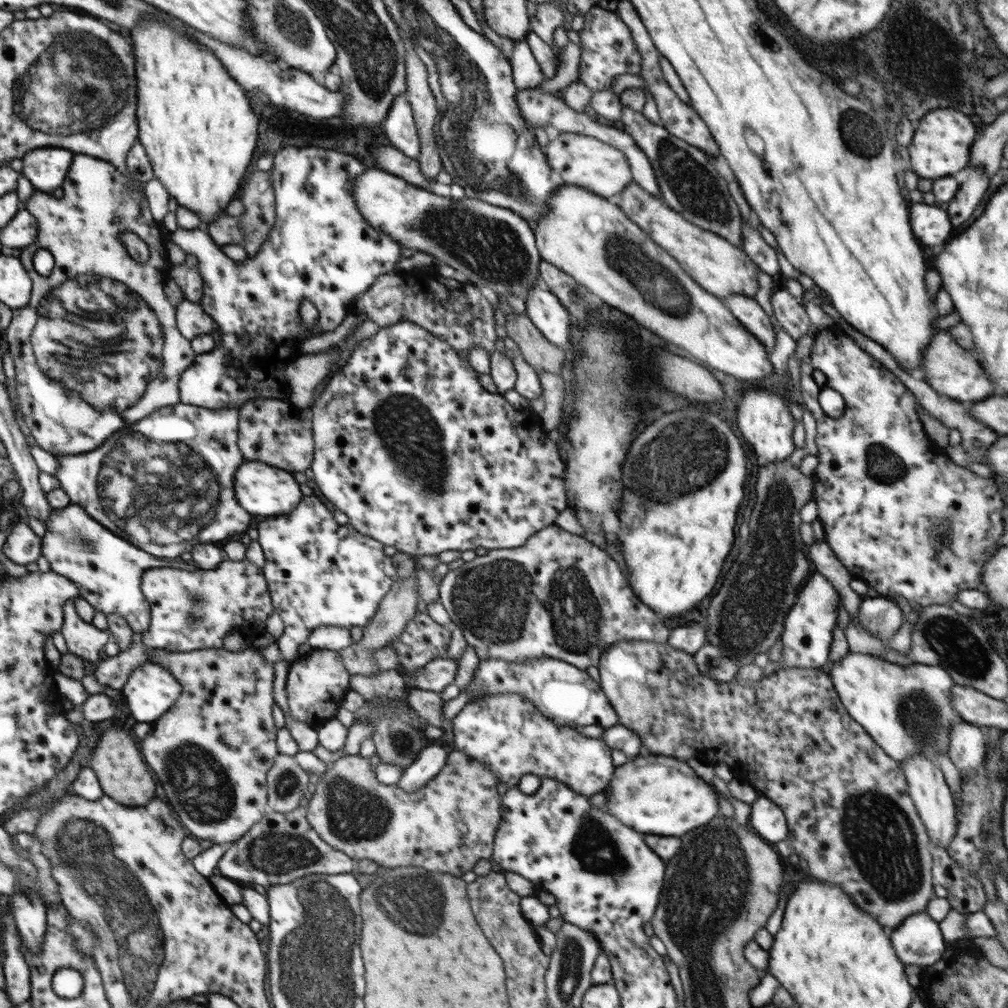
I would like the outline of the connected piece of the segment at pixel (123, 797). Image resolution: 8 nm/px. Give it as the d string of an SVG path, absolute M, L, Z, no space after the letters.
M107 729L100 736L90 766L98 777L104 795L115 799L117 803L127 807L144 806L156 796L156 782L150 776L136 742L120 729Z

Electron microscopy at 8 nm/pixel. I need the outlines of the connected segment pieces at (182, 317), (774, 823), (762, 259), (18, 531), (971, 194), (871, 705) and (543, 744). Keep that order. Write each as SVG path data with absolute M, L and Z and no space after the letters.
M183 299L176 307L179 331L184 338L192 340L205 335L209 337L214 330L214 319L200 306L199 302Z
M758 796L752 804L749 818L751 826L764 841L776 844L786 841L788 837L788 826L786 818L777 804L769 798Z
M751 220L750 224L743 223L742 232L743 251L757 264L757 268L770 276L779 274L780 265L778 265L775 248L764 241L756 229L755 220Z
M12 523L2 552L16 564L36 562L42 555L43 542L26 523Z
M968 166L968 179L959 185L956 196L948 202L948 216L952 220L952 226L960 226L966 222L976 206L982 202L986 190L988 190L989 176L982 167Z
M849 653L827 668L835 691L840 697L848 714L861 724L878 746L885 750L901 766L916 753L925 752L925 757L937 764L937 754L948 753L950 744L950 727L963 718L951 703L951 688L955 683L950 673L939 666L914 663L904 667L896 663L880 659L871 654Z
M502 693L469 701L453 718L452 725L448 726L453 726L452 749L485 764L497 778L497 782L504 782L509 788L517 786L524 774L535 774L538 777L555 778L578 794L589 797L608 788L615 769L611 748L602 738L586 737L575 727L557 725L553 720L546 718L532 701L519 694Z

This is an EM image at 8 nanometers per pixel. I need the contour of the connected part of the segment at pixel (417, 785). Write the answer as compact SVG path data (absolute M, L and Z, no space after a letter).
M428 741L419 752L418 758L403 770L397 787L404 792L416 792L429 780L432 780L441 768L444 768L448 758L448 751L441 741Z

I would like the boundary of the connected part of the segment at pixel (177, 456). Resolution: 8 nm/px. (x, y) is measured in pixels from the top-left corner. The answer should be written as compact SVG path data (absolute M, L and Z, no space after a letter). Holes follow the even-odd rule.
M179 403L179 404L176 404L176 405L171 405L171 406L168 406L168 408L160 408L160 410L158 410L158 411L156 411L156 412L152 412L152 414L150 414L150 416L147 416L147 417L146 417L146 418L143 418L143 419L142 419L142 420L139 420L139 421L138 421L138 424L134 424L134 425L131 425L131 426L132 426L132 428L121 428L121 429L120 429L120 430L119 430L119 431L118 431L118 432L115 432L115 433L114 433L114 434L111 434L111 435L109 435L109 436L108 436L108 440L105 440L105 441L104 441L104 444L102 444L102 446L99 446L99 447L98 447L98 448L97 448L97 449L96 449L96 450L91 450L91 451L90 451L90 452L85 452L85 453L84 453L84 454L53 454L53 455L54 455L54 456L55 456L55 458L56 458L56 459L57 459L57 460L58 460L58 463L59 463L59 465L60 465L60 467L59 467L59 469L58 469L58 472L57 472L57 474L56 474L56 476L55 476L55 478L56 478L56 480L58 480L58 482L60 482L60 484L61 484L61 489L62 489L62 490L64 490L64 492L66 492L66 494L67 494L67 495L68 495L68 496L69 496L69 497L70 497L70 498L71 498L71 502L72 502L72 503L74 503L74 504L77 504L77 505L78 505L78 506L81 506L81 507L85 507L85 510L86 510L86 511L87 511L87 513L88 513L88 514L89 514L89 515L91 515L91 517L92 517L92 518L95 518L95 519L96 519L96 520L97 520L97 521L98 521L98 522L100 522L100 523L103 523L103 525L104 525L104 526L105 526L105 527L108 527L108 530L111 530L111 531L112 531L112 532L113 532L113 533L114 533L114 534L124 534L124 532L125 532L125 534L126 534L126 536L127 536L127 537L128 537L128 538L130 538L130 536L129 536L129 535L128 535L128 534L132 534L132 536L133 536L133 539L131 539L131 538L130 538L130 539L129 539L129 540L132 540L132 541L130 541L130 542L132 542L132 543L133 543L133 544L134 544L134 545L136 545L136 546L137 546L137 547L142 547L142 544L148 544L148 554L152 554L152 556L160 556L160 558L176 558L176 556L180 556L180 554L182 554L182 552L184 552L184 551L191 551L191 550L192 550L192 549L193 549L193 548L194 548L194 547L195 547L195 546L196 546L196 545L202 545L202 544L204 544L204 543L213 543L213 544L214 544L214 543L216 543L216 542L217 542L217 541L218 541L218 542L220 542L220 540L226 540L226 538L230 538L230 536L236 536L236 534L238 534L238 532L244 532L244 530L247 530L247 528L248 528L248 527L249 527L249 526L248 526L248 524L250 524L250 514L248 514L248 512L246 512L246 510L244 510L244 508L242 508L242 506L240 506L240 502L238 502L238 500L236 500L236 496L234 496L234 494L235 494L235 492L234 492L234 488L235 488L235 482L236 482L236 474L237 474L237 472L238 472L238 470L239 470L239 467L240 467L240 466L241 466L241 465L243 465L243 462L244 462L244 460L246 460L246 459L245 459L245 458L244 458L244 457L243 457L243 453L242 453L242 451L241 451L241 450L240 450L240 449L239 449L239 443L238 443L238 442L239 442L239 408L232 408L232 410L210 410L210 409L206 409L206 408L202 408L202 407L200 407L200 406L193 406L193 405L188 405L188 404L183 404L183 403ZM172 520L174 520L174 522L184 522L184 524L187 524L187 525L186 525L186 526L184 526L184 527L183 527L183 528L182 528L182 529L181 529L181 531L180 531L180 532L178 532L178 535L179 535L179 536L180 536L180 537L181 537L181 538L182 538L182 536L183 536L183 538L182 538L182 539L183 539L183 540L188 540L188 542L182 542L182 541L183 541L183 540L182 540L182 539L180 539L180 540L179 540L179 541L178 541L178 539L177 539L177 535L175 535L175 537L172 537L172 534L173 534L173 533L172 533L172 532L173 532L173 531L172 531L172 529L171 529L171 528L172 528L172 527L171 527L171 526L170 526L170 524L171 524L171 525L172 525ZM152 533L153 533L153 534L154 534L154 535L156 535L156 538L155 538L155 541L156 541L156 542L157 542L157 544L149 544L149 543L151 543L151 542L152 542L152 538L151 538L151 537L152 537Z

